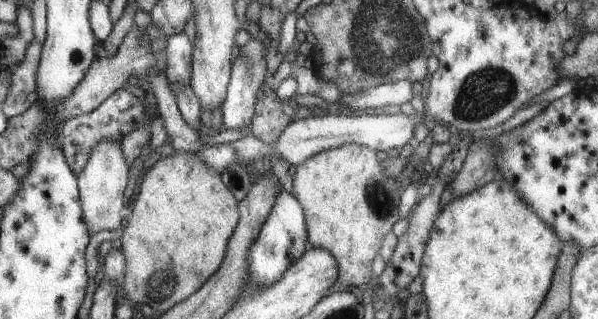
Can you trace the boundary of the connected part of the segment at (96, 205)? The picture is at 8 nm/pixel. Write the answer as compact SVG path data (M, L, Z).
M112 137L102 138L92 148L92 154L78 178L83 219L90 233L97 233L101 230L113 231L114 228L120 227L120 222L122 222L120 210L124 204L124 190L130 188L132 180L135 178L131 165L123 155L121 140Z

